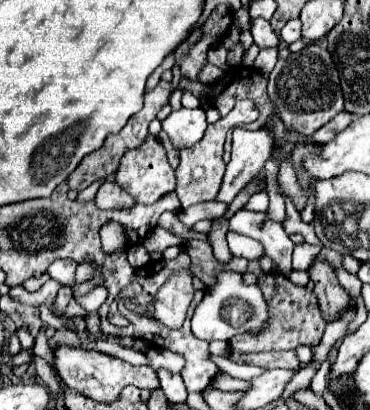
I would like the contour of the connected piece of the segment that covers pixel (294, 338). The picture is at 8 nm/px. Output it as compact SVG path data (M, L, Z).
M233 257L227 265L227 269L231 271L253 271L259 281L257 285L261 285L271 309L273 309L273 321L269 325L267 331L253 335L245 333L240 336L240 341L235 341L235 336L230 339L230 346L233 350L240 353L258 353L262 351L287 351L294 350L299 345L309 345L309 347L317 347L321 343L325 325L329 323L329 319L323 317L319 303L317 303L317 295L313 291L307 291L305 287L297 287L293 285L285 275L281 273L265 273L259 267L259 261L249 261L249 259L241 259L241 257Z

